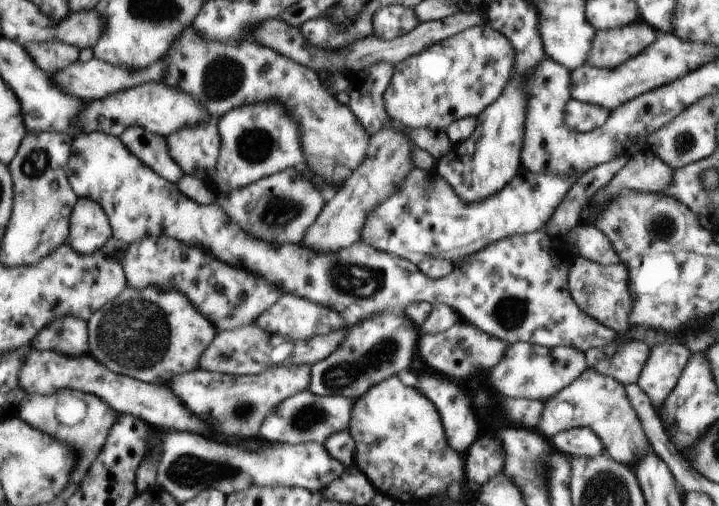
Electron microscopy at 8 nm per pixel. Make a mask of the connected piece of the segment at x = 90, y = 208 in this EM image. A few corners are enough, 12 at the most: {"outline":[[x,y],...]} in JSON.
{"outline":[[77,198],[69,218],[72,250],[88,256],[111,237],[92,198]]}

